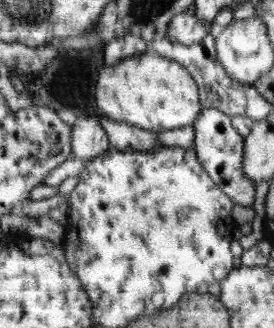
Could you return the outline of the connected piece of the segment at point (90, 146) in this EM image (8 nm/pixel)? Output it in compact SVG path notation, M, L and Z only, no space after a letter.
M78 117L71 128L71 145L77 158L89 160L106 153L112 144L99 117Z

